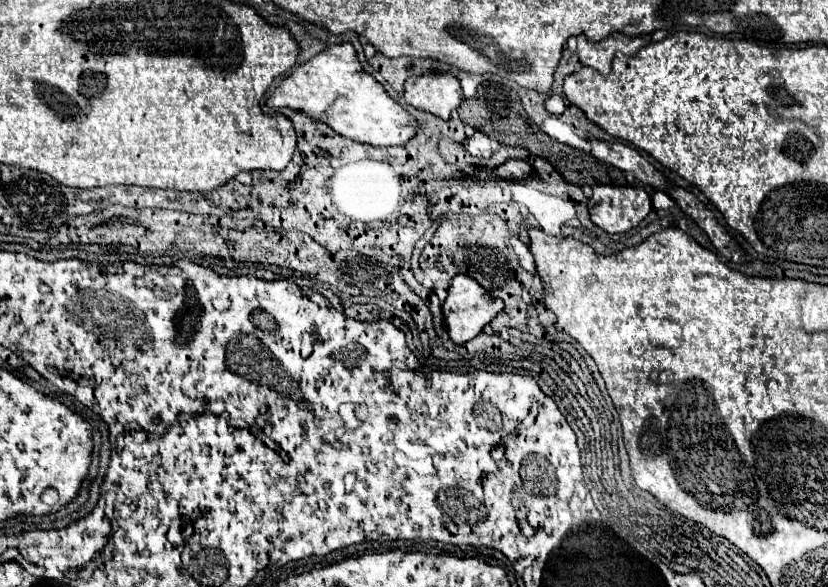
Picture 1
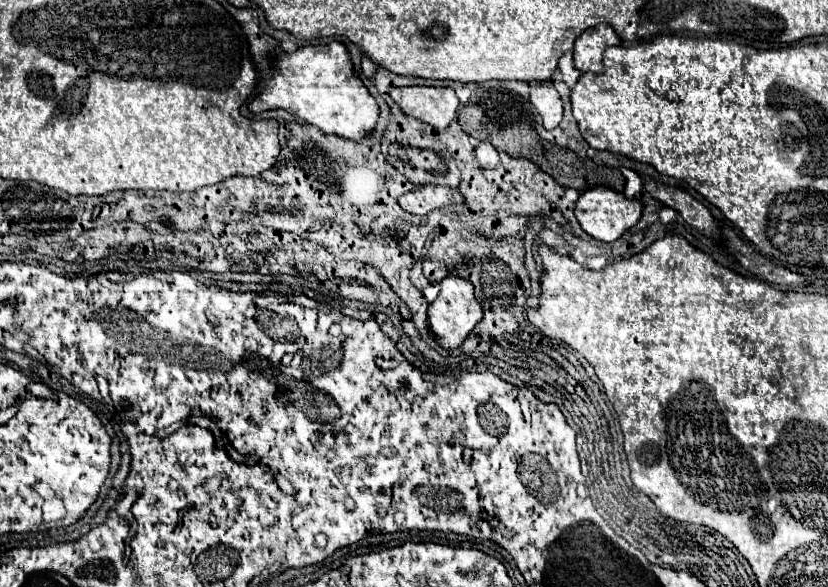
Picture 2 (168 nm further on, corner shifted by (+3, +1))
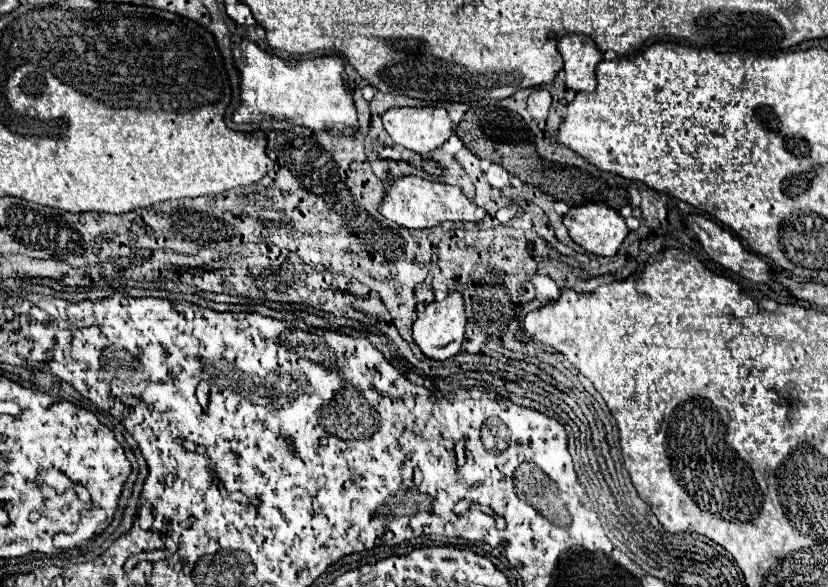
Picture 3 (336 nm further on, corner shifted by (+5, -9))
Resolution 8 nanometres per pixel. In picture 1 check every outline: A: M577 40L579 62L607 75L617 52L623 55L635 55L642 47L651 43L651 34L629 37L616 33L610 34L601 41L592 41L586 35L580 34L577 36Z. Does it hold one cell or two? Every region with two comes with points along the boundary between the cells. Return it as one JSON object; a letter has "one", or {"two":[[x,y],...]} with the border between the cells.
{"A":"one"}

